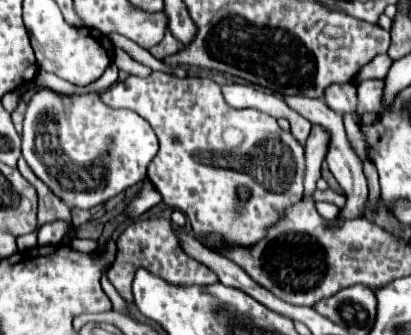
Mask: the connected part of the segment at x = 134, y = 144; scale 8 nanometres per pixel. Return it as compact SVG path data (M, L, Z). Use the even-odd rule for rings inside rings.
M43 89L35 93L27 105L23 123L23 157L33 173L69 207L93 209L123 189L139 183L147 175L147 165L159 149L151 125L133 111L111 109L97 93L87 95L59 95Z

